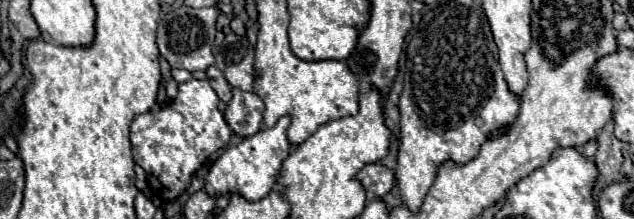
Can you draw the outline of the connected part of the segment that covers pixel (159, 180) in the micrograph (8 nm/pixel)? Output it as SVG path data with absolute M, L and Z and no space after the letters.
M190 79L178 85L178 95L162 109L150 109L136 115L130 125L130 143L134 161L148 173L148 185L162 201L178 199L192 183L194 173L206 159L230 143L232 129L218 111L218 95L208 81Z

